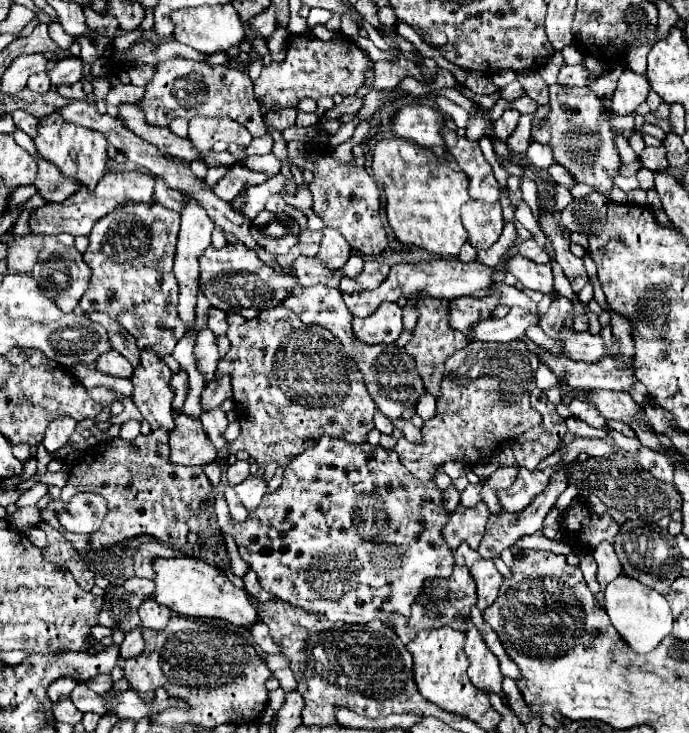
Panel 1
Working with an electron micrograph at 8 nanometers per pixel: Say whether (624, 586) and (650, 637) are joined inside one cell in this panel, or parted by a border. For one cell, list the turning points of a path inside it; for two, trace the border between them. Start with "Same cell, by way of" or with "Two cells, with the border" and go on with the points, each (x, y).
Same cell, by way of (635, 612)

